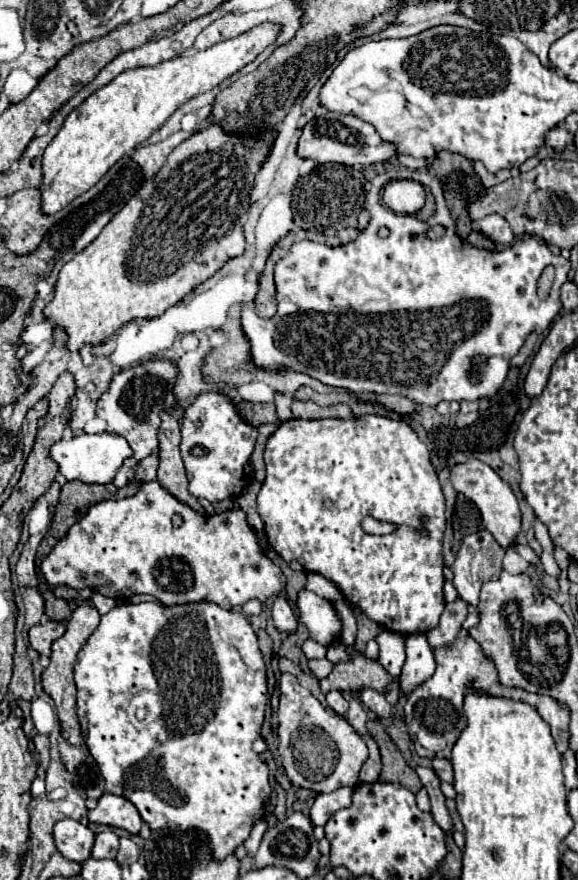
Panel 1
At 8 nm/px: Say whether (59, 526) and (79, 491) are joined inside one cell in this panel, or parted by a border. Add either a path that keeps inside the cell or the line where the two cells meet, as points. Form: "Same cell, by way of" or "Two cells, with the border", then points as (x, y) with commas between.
Same cell, by way of (64, 509)

